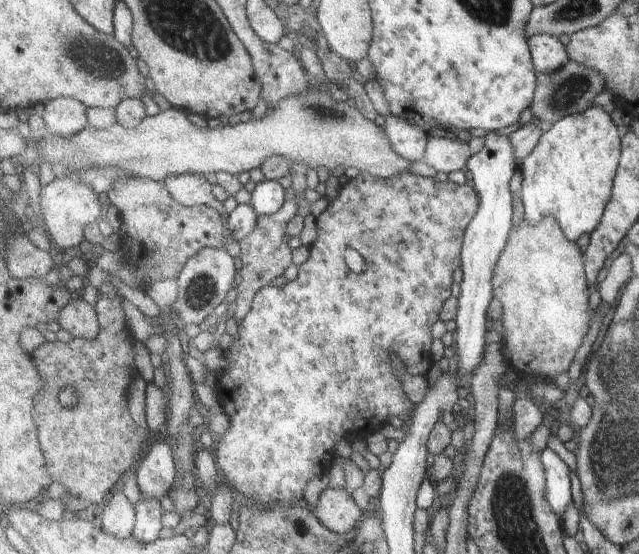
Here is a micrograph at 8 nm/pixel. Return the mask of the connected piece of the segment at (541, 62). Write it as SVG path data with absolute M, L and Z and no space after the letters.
M541 34L528 39L536 71L550 74L564 68L572 59L568 49L557 37Z

